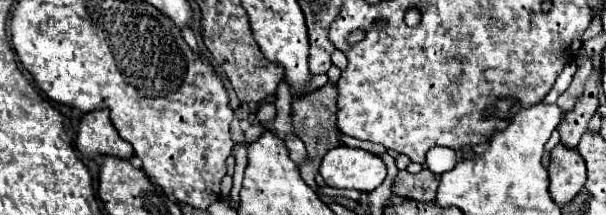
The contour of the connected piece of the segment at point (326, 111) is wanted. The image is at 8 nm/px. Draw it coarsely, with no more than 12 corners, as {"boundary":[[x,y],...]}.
{"boundary":[[337,86],[293,100],[293,124],[307,144],[341,144]]}

